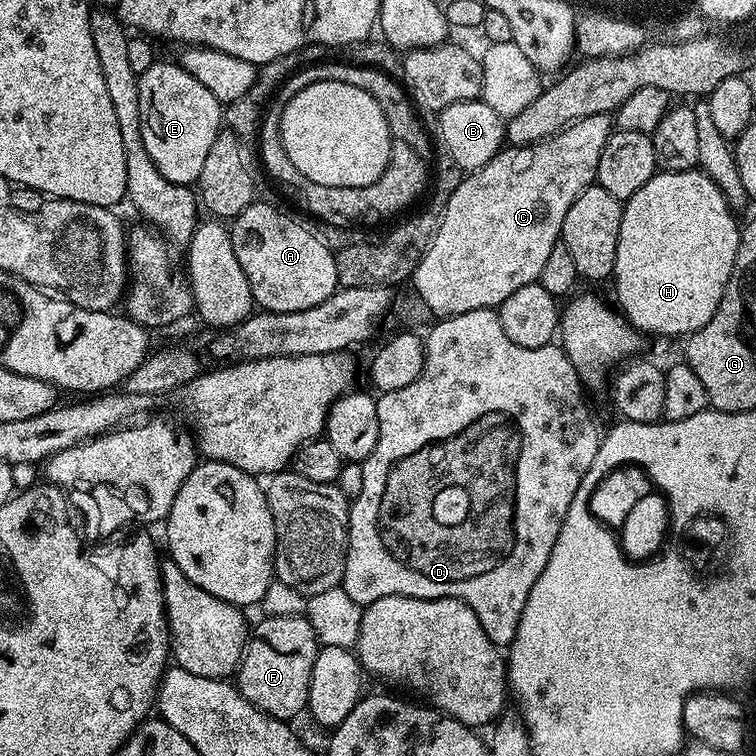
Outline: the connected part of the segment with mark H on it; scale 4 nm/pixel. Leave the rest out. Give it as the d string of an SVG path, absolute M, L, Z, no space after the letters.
M703 170L657 171L638 194L623 201L623 206L622 230L618 234L618 250L611 275L611 279L616 280L615 303L619 311L641 333L691 336L710 322L732 277L740 245L741 225L736 224L737 213Z

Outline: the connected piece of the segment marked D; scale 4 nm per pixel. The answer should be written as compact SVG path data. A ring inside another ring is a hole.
M494 308L445 316L435 323L428 336L423 337L424 369L420 377L410 382L410 386L402 386L402 390L379 393L376 401L378 446L374 446L374 450L362 461L362 491L351 501L348 510L348 553L344 559L342 586L346 594L362 606L388 595L414 599L462 599L478 616L486 637L496 645L508 646L516 637L526 598L530 598L530 590L534 590L538 574L542 574L542 570L546 570L546 562L550 562L550 550L554 550L558 530L562 530L562 522L566 522L566 510L570 510L570 502L574 502L574 494L578 494L578 486L582 486L582 478L586 478L586 470L590 470L590 462L594 462L594 454L598 454L602 432L596 429L584 405L585 389L563 347L551 343L527 348L510 342L510 338L506 338L506 330L502 330L500 313Z

